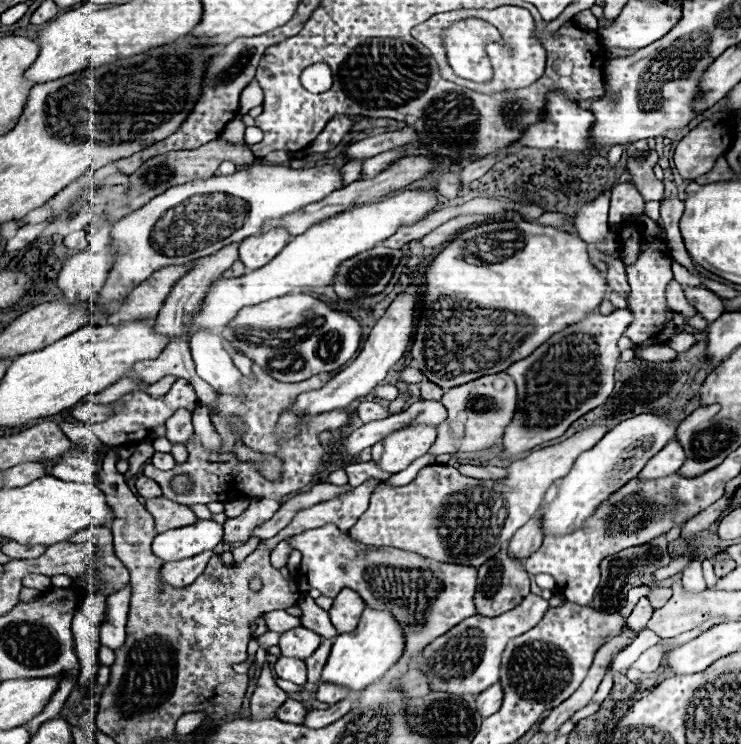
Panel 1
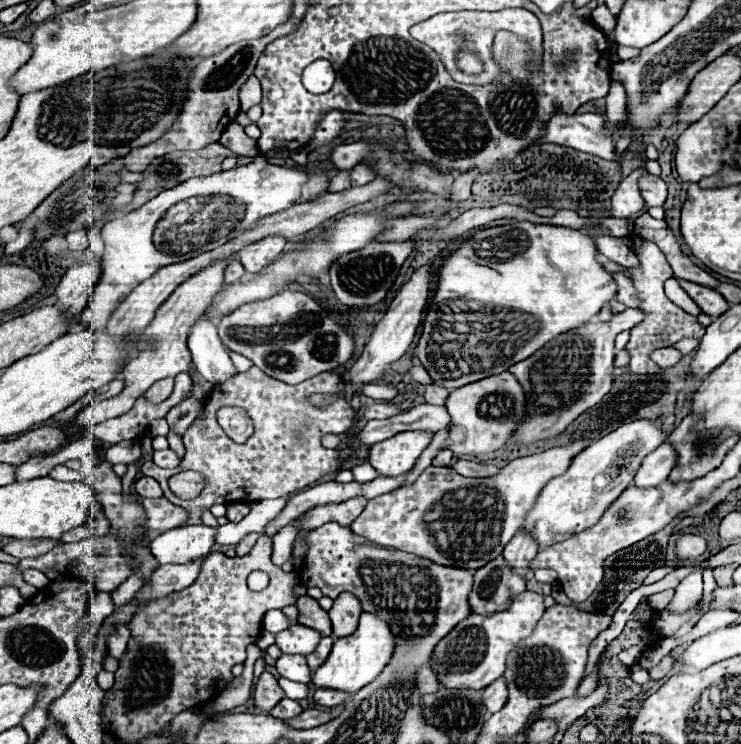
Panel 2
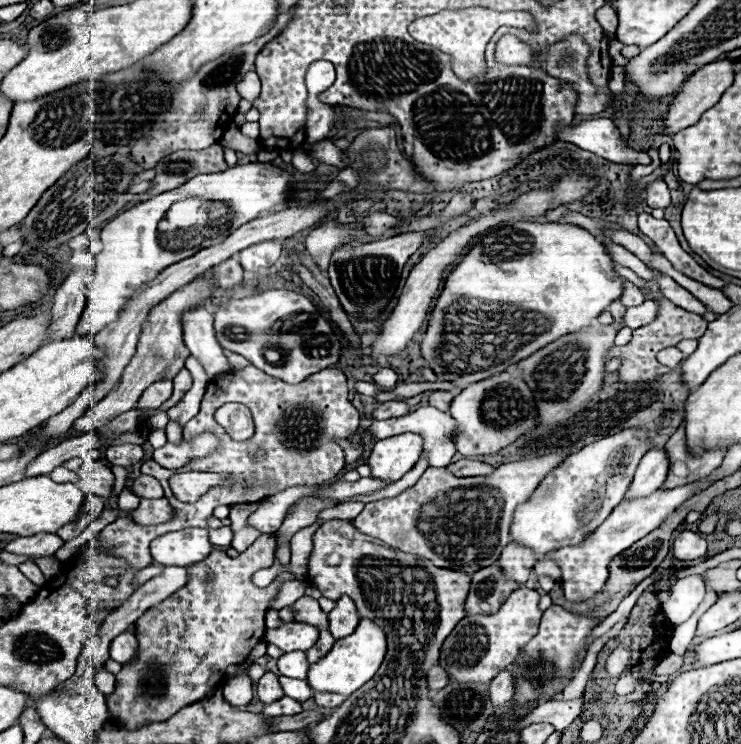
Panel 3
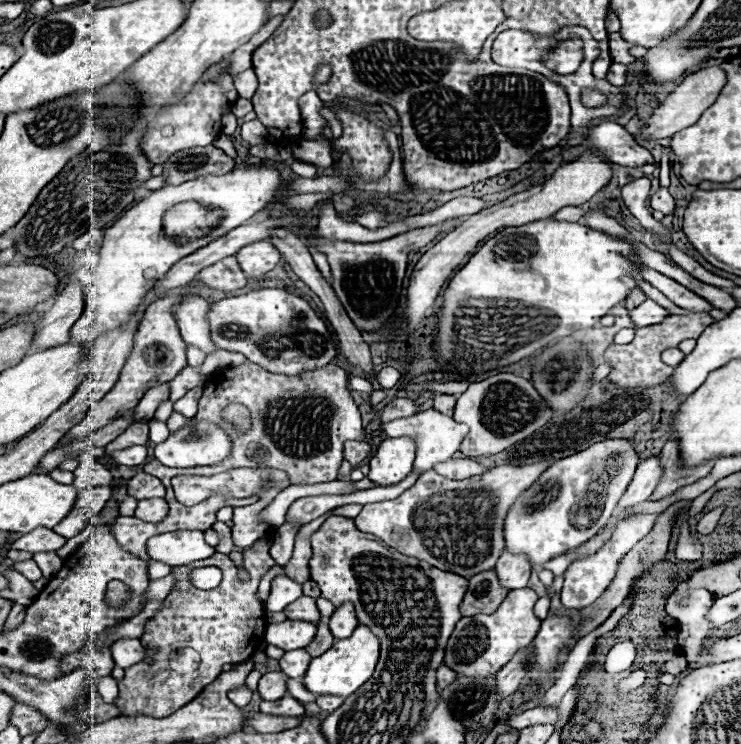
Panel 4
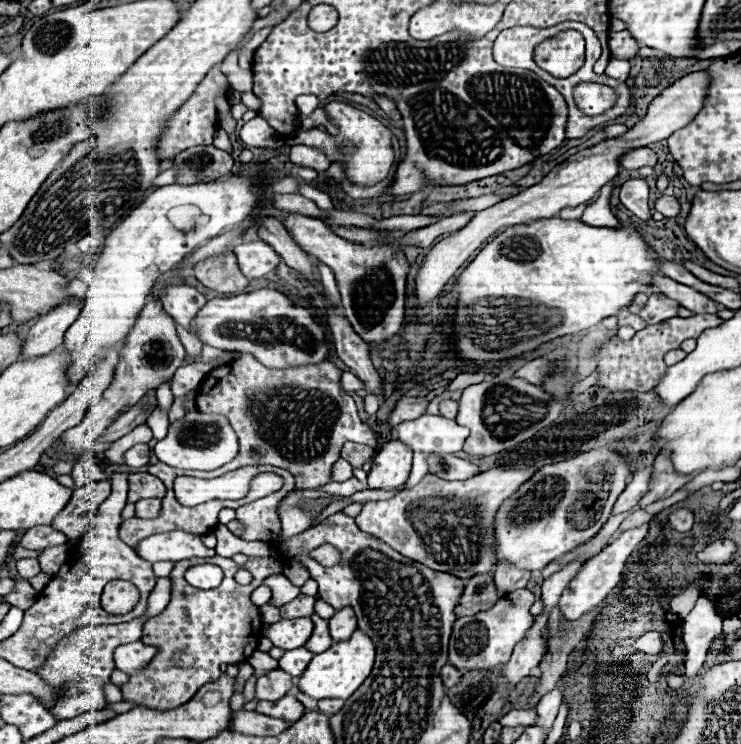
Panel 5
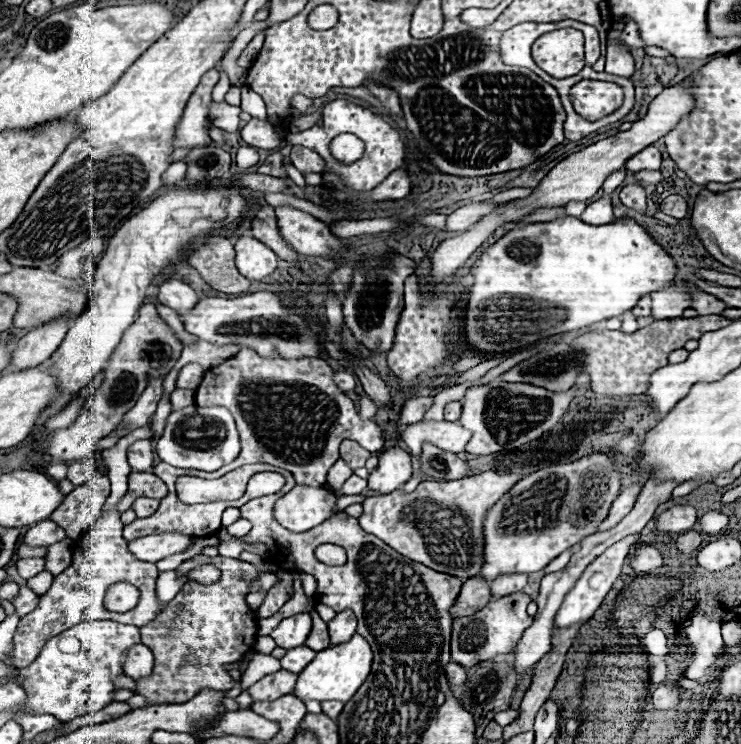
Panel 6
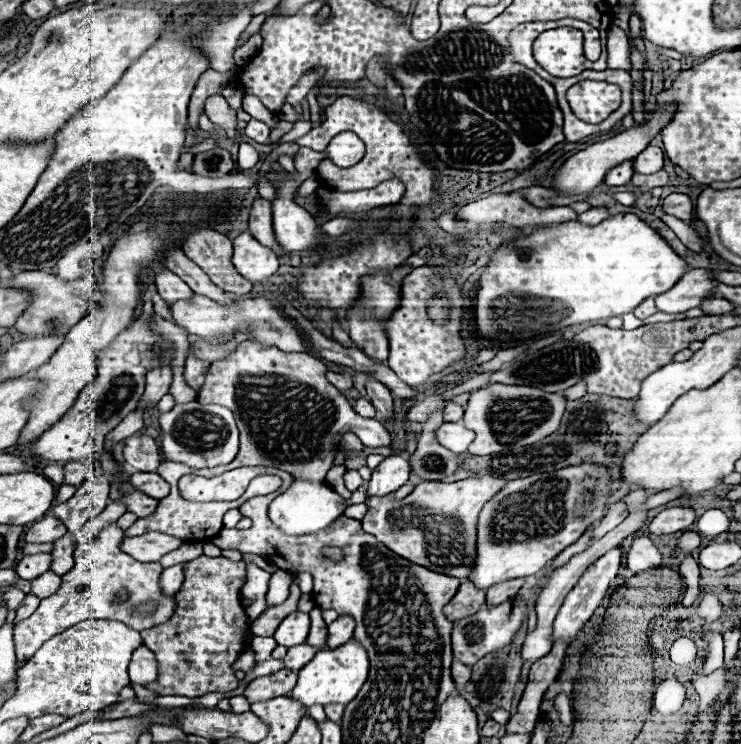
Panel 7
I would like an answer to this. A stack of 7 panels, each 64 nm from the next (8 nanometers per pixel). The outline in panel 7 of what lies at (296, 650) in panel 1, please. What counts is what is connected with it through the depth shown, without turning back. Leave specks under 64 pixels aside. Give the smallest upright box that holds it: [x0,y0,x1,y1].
[274,612,310,648]

